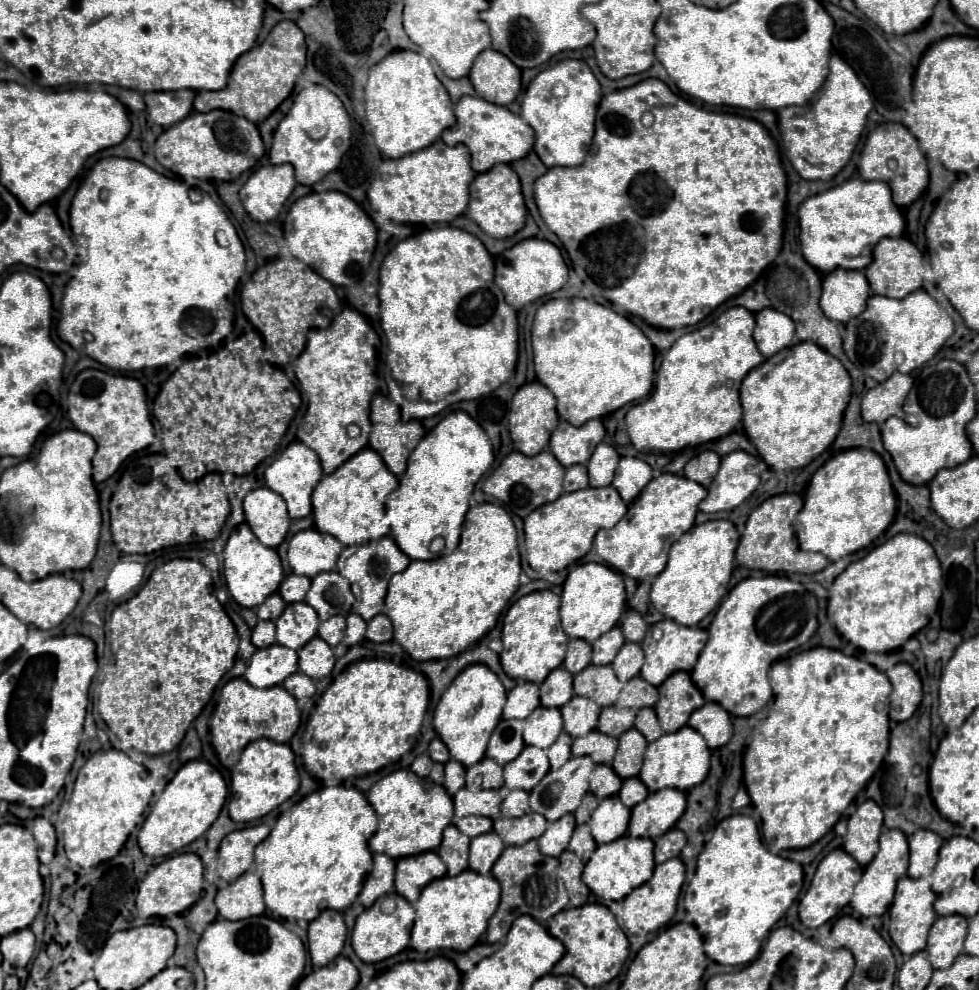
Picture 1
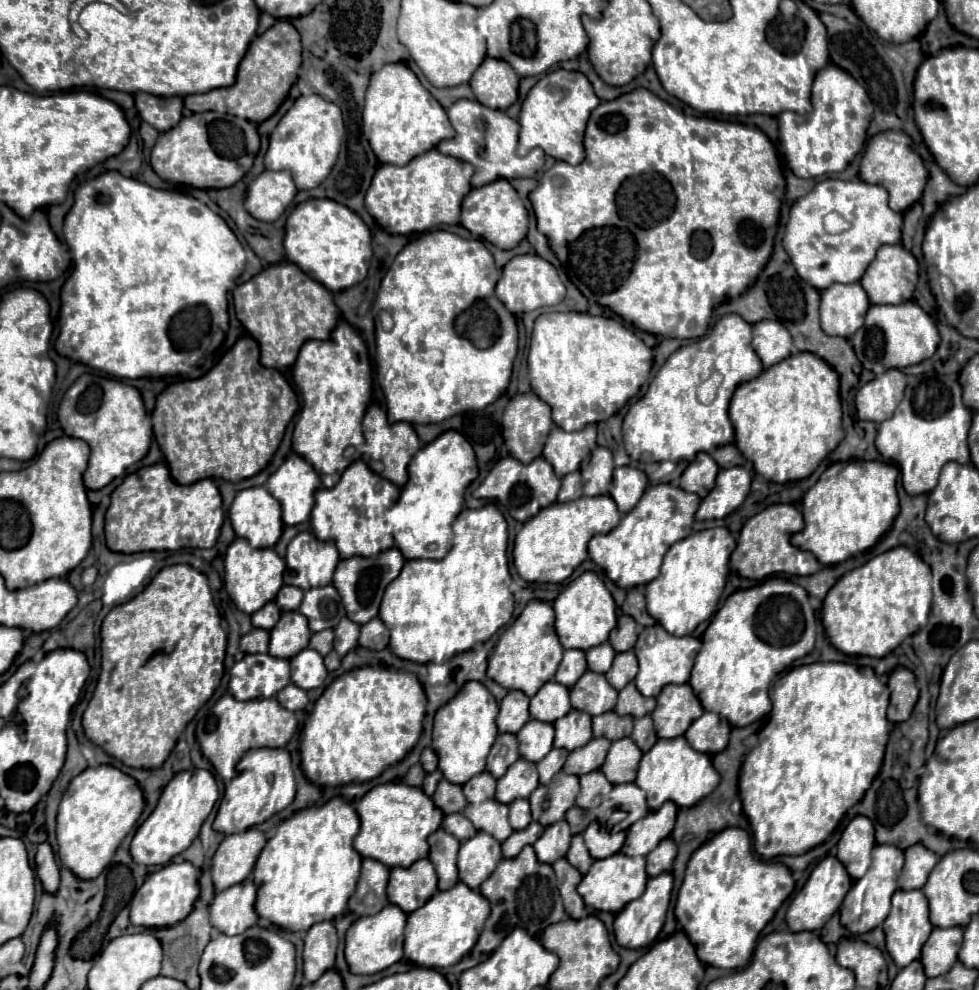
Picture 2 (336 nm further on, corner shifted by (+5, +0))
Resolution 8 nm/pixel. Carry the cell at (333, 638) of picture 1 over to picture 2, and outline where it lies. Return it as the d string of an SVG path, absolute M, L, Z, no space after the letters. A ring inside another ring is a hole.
M323 630L323 632L315 632L311 636L311 642L309 642L309 648L321 652L321 656L325 656L333 646L333 630Z

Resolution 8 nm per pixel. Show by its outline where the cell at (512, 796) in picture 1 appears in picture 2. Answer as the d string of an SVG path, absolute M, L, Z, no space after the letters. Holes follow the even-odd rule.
M515 800L509 804L509 822L513 830L527 828L531 822L531 810L529 810L529 800Z

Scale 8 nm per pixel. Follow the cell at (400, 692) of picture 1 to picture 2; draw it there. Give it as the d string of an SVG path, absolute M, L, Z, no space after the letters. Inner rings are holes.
M385 666L355 668L331 682L321 698L315 702L313 714L303 726L301 738L301 766L305 776L319 786L345 786L353 782L369 782L377 778L387 766L401 762L423 730L427 698L415 674Z

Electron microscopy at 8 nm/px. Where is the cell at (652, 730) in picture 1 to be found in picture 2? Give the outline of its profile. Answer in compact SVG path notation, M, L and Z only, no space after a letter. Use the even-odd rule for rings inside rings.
M651 716L635 718L635 728L633 728L631 740L633 740L643 752L647 752L649 748L653 748L653 744L657 742L657 734L655 734L655 730L653 730L653 720L651 720Z

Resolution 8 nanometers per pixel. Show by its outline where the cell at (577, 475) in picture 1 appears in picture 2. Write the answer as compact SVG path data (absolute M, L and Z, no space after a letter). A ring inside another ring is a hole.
M571 472L569 476L561 478L561 492L557 502L569 502L569 500L577 500L583 496L583 486L581 486L581 474L579 472Z

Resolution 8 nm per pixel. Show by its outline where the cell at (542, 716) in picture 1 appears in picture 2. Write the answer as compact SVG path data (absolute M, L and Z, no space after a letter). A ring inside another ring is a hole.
M529 720L517 734L519 754L529 762L543 760L553 748L553 726L539 720Z

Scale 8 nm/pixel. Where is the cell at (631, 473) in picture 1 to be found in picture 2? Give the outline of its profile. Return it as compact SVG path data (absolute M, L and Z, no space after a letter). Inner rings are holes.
M619 466L613 472L613 484L609 494L615 500L619 512L627 514L635 508L645 488L647 488L647 476L641 470L631 466Z

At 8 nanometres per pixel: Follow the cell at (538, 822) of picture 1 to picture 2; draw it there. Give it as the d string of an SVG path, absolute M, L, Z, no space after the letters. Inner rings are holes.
M531 822L525 830L513 832L513 834L501 844L503 856L505 856L505 858L515 858L515 856L523 850L523 846L535 844L535 840L537 840L537 836L541 836L541 832L543 832L543 826L537 824L537 822Z

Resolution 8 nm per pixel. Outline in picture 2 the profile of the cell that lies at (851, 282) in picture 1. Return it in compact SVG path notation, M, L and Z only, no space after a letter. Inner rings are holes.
M859 282L829 286L825 292L821 292L821 328L823 328L823 332L827 336L851 338L865 322L865 312L869 310L869 306L871 306L871 302Z

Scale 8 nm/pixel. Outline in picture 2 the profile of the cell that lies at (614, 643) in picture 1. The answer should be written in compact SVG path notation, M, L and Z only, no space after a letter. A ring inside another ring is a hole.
M609 642L599 644L597 648L587 650L587 666L589 666L591 672L605 674L611 668L613 658L615 658L615 652L613 652L613 648L611 648Z

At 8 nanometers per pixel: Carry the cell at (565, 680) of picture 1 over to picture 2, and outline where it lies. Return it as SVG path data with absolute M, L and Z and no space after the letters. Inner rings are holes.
M549 680L531 698L529 712L531 712L531 718L553 724L555 720L559 720L561 716L565 716L565 714L571 712L569 688L563 686L563 684L557 684L555 680Z

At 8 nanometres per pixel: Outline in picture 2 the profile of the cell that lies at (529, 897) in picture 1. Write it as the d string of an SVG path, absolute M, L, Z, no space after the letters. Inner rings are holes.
M525 846L521 854L511 860L503 858L501 864L495 868L495 872L481 884L481 894L491 904L491 916L485 922L485 928L475 946L475 950L483 954L491 954L501 944L501 940L509 936L513 928L525 928L531 936L539 938L549 924L567 918L551 866L545 868L545 876L543 876L541 864L537 862L537 856L531 846Z

